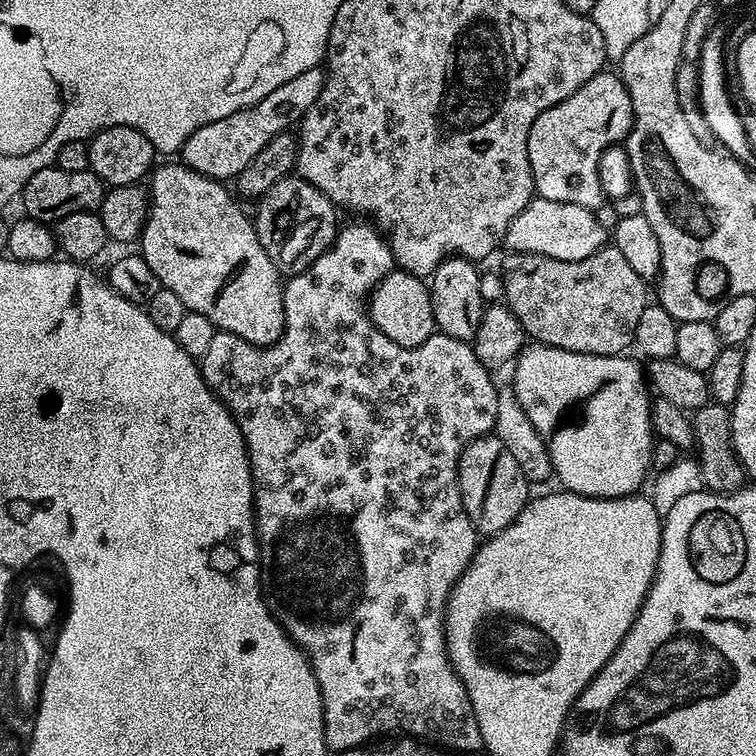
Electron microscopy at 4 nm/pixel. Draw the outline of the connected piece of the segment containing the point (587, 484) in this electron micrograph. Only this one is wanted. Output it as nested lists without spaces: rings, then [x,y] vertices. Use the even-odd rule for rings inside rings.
[[[532,342],[520,351],[511,373],[514,394],[548,448],[555,479],[560,479],[567,491],[599,500],[613,500],[639,493],[643,489],[640,487],[652,468],[654,429],[653,397],[650,395],[645,369],[641,365],[639,368],[628,354],[578,354],[549,344]]]

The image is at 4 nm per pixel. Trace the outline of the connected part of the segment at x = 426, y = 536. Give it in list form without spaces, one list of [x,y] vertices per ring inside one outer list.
[[[356,222],[356,223],[360,223],[360,224],[348,224],[348,225],[346,225],[346,226],[345,226],[345,228],[344,228],[344,225],[343,225],[343,227],[341,227],[341,228],[340,228],[340,229],[339,229],[339,231],[337,231],[337,233],[336,233],[336,239],[335,239],[335,240],[333,240],[333,241],[332,241],[332,247],[331,247],[331,248],[327,248],[327,250],[325,250],[325,251],[324,251],[324,252],[323,252],[323,253],[322,253],[322,255],[321,255],[321,256],[320,256],[320,257],[319,257],[319,258],[318,258],[318,259],[317,259],[317,260],[315,260],[315,261],[314,261],[314,262],[313,262],[313,263],[312,263],[312,264],[311,264],[311,266],[309,266],[309,267],[308,267],[308,269],[307,269],[307,270],[306,270],[306,271],[305,271],[305,272],[300,272],[300,273],[298,273],[298,275],[296,275],[296,276],[293,276],[293,277],[291,277],[291,279],[289,279],[289,280],[288,280],[288,281],[287,281],[287,283],[285,283],[285,286],[284,286],[284,333],[283,333],[283,334],[281,334],[281,335],[280,335],[280,337],[279,337],[279,338],[278,338],[278,342],[274,342],[274,343],[273,343],[273,344],[267,344],[267,346],[266,346],[266,347],[264,347],[264,348],[259,348],[259,347],[258,347],[258,346],[257,346],[257,344],[251,344],[251,343],[250,343],[250,342],[246,342],[246,341],[245,341],[245,340],[243,340],[243,339],[242,339],[242,338],[238,338],[238,334],[230,334],[230,333],[229,333],[229,332],[222,332],[222,331],[219,331],[219,330],[217,330],[217,332],[216,332],[216,333],[215,333],[215,334],[214,334],[214,339],[212,339],[212,340],[211,340],[211,341],[210,341],[210,350],[206,350],[206,354],[205,354],[205,355],[204,355],[204,357],[203,357],[203,358],[202,358],[202,359],[201,359],[201,360],[200,360],[200,361],[199,361],[199,365],[200,365],[200,375],[201,375],[201,376],[203,376],[203,378],[204,378],[204,381],[206,381],[206,383],[207,383],[207,384],[208,384],[208,389],[209,389],[209,390],[210,390],[210,391],[211,391],[211,392],[212,392],[212,393],[214,393],[214,395],[215,395],[215,396],[217,396],[217,397],[218,397],[218,398],[219,398],[219,399],[220,399],[220,401],[221,401],[221,402],[222,402],[222,403],[224,403],[224,404],[225,404],[225,406],[226,406],[226,407],[227,407],[227,408],[228,408],[228,409],[229,409],[229,410],[230,410],[230,414],[231,414],[231,415],[232,415],[232,417],[234,417],[234,418],[235,418],[235,419],[236,419],[236,424],[237,424],[237,426],[239,426],[239,428],[240,428],[240,433],[241,433],[241,434],[242,434],[242,438],[243,438],[243,439],[244,439],[244,445],[246,445],[246,447],[247,447],[247,448],[248,448],[248,461],[249,461],[249,462],[250,462],[250,466],[251,466],[251,467],[252,467],[252,498],[253,498],[253,501],[254,501],[254,507],[255,507],[255,509],[256,509],[256,538],[257,538],[257,540],[259,540],[259,541],[260,541],[260,559],[261,559],[261,561],[264,561],[264,562],[268,562],[268,560],[276,560],[276,568],[268,568],[268,567],[265,567],[265,568],[264,568],[264,569],[263,569],[263,572],[262,572],[262,588],[263,588],[263,591],[264,591],[264,592],[265,592],[265,593],[266,593],[266,599],[267,599],[267,601],[268,601],[268,603],[269,603],[269,605],[270,605],[270,607],[271,607],[271,609],[272,609],[272,614],[273,614],[273,616],[275,616],[275,618],[276,618],[276,620],[277,620],[277,622],[278,622],[278,623],[279,623],[279,624],[281,624],[281,626],[282,626],[282,627],[284,627],[284,632],[285,632],[285,634],[287,634],[287,636],[291,636],[291,637],[292,637],[292,641],[294,641],[294,642],[295,642],[295,644],[297,644],[297,645],[298,645],[298,647],[299,647],[299,648],[300,648],[300,649],[302,649],[302,650],[303,650],[303,652],[304,652],[304,653],[305,653],[305,654],[306,654],[306,655],[307,655],[307,656],[308,656],[308,659],[309,659],[309,660],[311,660],[311,662],[312,662],[312,669],[313,669],[313,670],[314,670],[314,674],[315,674],[315,675],[316,675],[316,677],[317,677],[317,678],[318,678],[318,686],[319,686],[319,687],[320,687],[320,693],[321,693],[321,694],[322,694],[322,706],[323,706],[323,707],[324,707],[324,741],[326,741],[326,743],[327,743],[327,744],[328,744],[328,746],[329,746],[329,749],[331,749],[331,751],[332,751],[332,752],[333,752],[333,753],[336,753],[336,754],[343,754],[343,752],[344,752],[344,751],[346,751],[346,750],[347,750],[347,749],[348,749],[348,748],[358,748],[358,747],[361,747],[361,746],[364,746],[364,745],[367,745],[367,744],[368,744],[368,743],[369,743],[369,742],[372,742],[372,741],[375,741],[375,740],[372,740],[372,739],[374,739],[374,738],[375,738],[375,736],[384,736],[384,735],[386,735],[386,734],[387,734],[387,732],[400,732],[400,733],[396,733],[396,734],[403,734],[403,735],[404,735],[404,736],[405,736],[405,737],[408,737],[408,738],[415,738],[415,739],[416,739],[416,740],[417,740],[417,741],[420,741],[420,742],[435,742],[435,743],[436,743],[436,744],[437,744],[437,745],[439,745],[439,747],[440,747],[440,748],[441,748],[441,749],[444,749],[444,750],[447,750],[447,748],[453,748],[453,750],[454,750],[454,751],[456,751],[456,752],[476,752],[476,751],[477,751],[477,752],[478,752],[478,753],[479,753],[479,752],[480,752],[480,751],[481,751],[481,749],[483,749],[483,747],[484,747],[484,743],[483,743],[483,742],[482,742],[482,734],[481,734],[481,733],[480,733],[480,731],[479,731],[479,730],[478,730],[478,718],[477,718],[477,717],[476,717],[476,715],[475,715],[475,714],[474,714],[474,706],[473,706],[473,705],[472,705],[472,703],[471,703],[471,702],[470,702],[470,698],[469,698],[469,697],[468,697],[468,695],[467,695],[467,694],[466,694],[466,686],[465,686],[465,685],[464,685],[464,683],[463,683],[463,682],[462,682],[462,681],[460,681],[460,679],[459,679],[459,678],[458,678],[458,674],[457,674],[457,673],[456,673],[456,671],[455,671],[455,670],[453,670],[453,669],[452,669],[452,662],[451,662],[451,660],[449,660],[449,658],[448,658],[448,637],[447,637],[447,635],[446,635],[446,609],[447,609],[447,606],[448,606],[448,595],[450,595],[450,594],[451,594],[451,592],[452,592],[452,588],[453,588],[453,586],[455,586],[455,584],[456,584],[456,583],[457,583],[457,582],[458,582],[458,578],[459,578],[459,577],[460,577],[460,576],[461,576],[461,574],[463,574],[463,573],[464,573],[464,572],[465,572],[465,570],[466,570],[466,569],[467,569],[467,568],[468,568],[468,564],[469,564],[469,562],[471,562],[471,560],[472,560],[472,559],[473,559],[473,558],[474,558],[474,554],[475,554],[475,553],[476,553],[476,550],[477,550],[477,547],[478,547],[478,533],[477,533],[477,531],[476,531],[476,528],[475,528],[475,526],[474,526],[474,525],[472,525],[472,522],[471,522],[471,520],[470,520],[470,518],[469,518],[469,517],[468,517],[468,516],[467,516],[467,512],[466,512],[466,510],[465,510],[465,509],[464,509],[464,506],[463,506],[463,496],[462,496],[462,494],[461,494],[461,493],[460,493],[460,486],[459,486],[459,460],[460,460],[460,456],[461,456],[461,455],[462,455],[462,454],[463,454],[463,452],[464,452],[464,448],[465,448],[465,447],[467,447],[467,445],[468,445],[468,444],[470,444],[470,443],[472,443],[472,442],[474,442],[474,441],[475,441],[475,440],[476,440],[476,439],[478,439],[478,438],[480,438],[480,437],[483,437],[483,436],[487,436],[487,435],[489,435],[489,433],[491,433],[491,432],[492,432],[492,431],[493,431],[493,428],[494,428],[494,426],[495,426],[495,418],[496,418],[496,417],[497,417],[497,407],[498,407],[498,394],[497,394],[497,393],[496,393],[496,390],[495,390],[495,382],[494,382],[494,380],[493,380],[493,377],[494,377],[494,376],[493,376],[493,373],[492,373],[492,372],[491,372],[491,371],[489,371],[489,369],[488,369],[488,368],[487,368],[487,367],[486,367],[486,365],[485,365],[485,363],[484,363],[484,361],[483,361],[483,360],[479,360],[479,359],[478,359],[478,357],[477,357],[477,356],[476,356],[476,350],[475,350],[475,347],[473,347],[473,345],[472,345],[472,344],[471,344],[471,343],[469,343],[469,341],[466,341],[466,340],[459,340],[459,339],[458,339],[458,338],[452,338],[452,337],[448,337],[448,336],[445,336],[445,335],[443,335],[443,334],[437,334],[437,335],[435,335],[435,336],[432,336],[432,337],[430,337],[430,339],[429,339],[429,340],[427,340],[427,341],[426,341],[426,342],[422,342],[422,346],[418,346],[418,347],[417,347],[417,348],[403,348],[403,347],[402,347],[402,346],[398,346],[398,342],[390,342],[390,338],[386,338],[386,334],[382,334],[382,330],[378,330],[378,326],[374,326],[374,322],[373,322],[373,321],[372,321],[372,320],[371,320],[371,318],[370,318],[370,317],[368,317],[368,297],[369,297],[369,296],[371,296],[371,295],[372,295],[372,291],[374,291],[374,290],[375,290],[375,288],[376,288],[376,287],[377,287],[377,286],[378,286],[378,282],[379,282],[379,281],[380,281],[380,280],[381,280],[381,279],[382,279],[382,278],[386,278],[386,274],[390,274],[390,273],[391,273],[391,272],[392,272],[392,271],[393,271],[393,270],[394,270],[394,269],[395,269],[395,268],[396,268],[396,267],[397,267],[397,262],[396,262],[396,259],[394,259],[394,258],[393,258],[393,257],[392,257],[392,251],[391,251],[391,250],[390,250],[390,246],[389,246],[389,245],[388,245],[388,242],[387,242],[387,240],[385,240],[385,239],[384,239],[384,237],[383,237],[383,236],[381,236],[381,235],[380,235],[380,233],[379,233],[379,231],[377,231],[377,229],[376,229],[376,228],[375,228],[375,227],[373,227],[373,225],[372,225],[372,224],[371,224],[371,223],[368,223],[368,222]]]

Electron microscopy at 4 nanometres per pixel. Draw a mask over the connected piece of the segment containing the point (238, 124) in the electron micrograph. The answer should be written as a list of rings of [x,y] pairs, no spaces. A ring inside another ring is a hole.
[[[319,67],[308,68],[302,74],[298,74],[298,78],[290,78],[290,82],[266,94],[262,102],[238,110],[230,114],[230,118],[222,118],[218,122],[210,122],[194,130],[194,134],[190,134],[190,138],[186,138],[184,143],[183,163],[198,174],[209,176],[211,180],[231,181],[239,172],[246,170],[246,166],[250,166],[253,158],[279,132],[289,131],[293,126],[299,125],[306,110],[310,110],[310,106],[318,102],[318,94],[322,94],[324,89],[324,77],[325,73]]]

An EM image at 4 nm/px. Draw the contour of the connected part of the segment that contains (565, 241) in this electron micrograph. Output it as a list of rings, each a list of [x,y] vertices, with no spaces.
[[[534,198],[528,203],[526,210],[522,210],[522,214],[518,214],[514,222],[510,222],[508,233],[504,235],[503,247],[508,248],[509,253],[533,252],[562,262],[578,262],[600,251],[609,240],[609,229],[598,222],[593,209]]]

